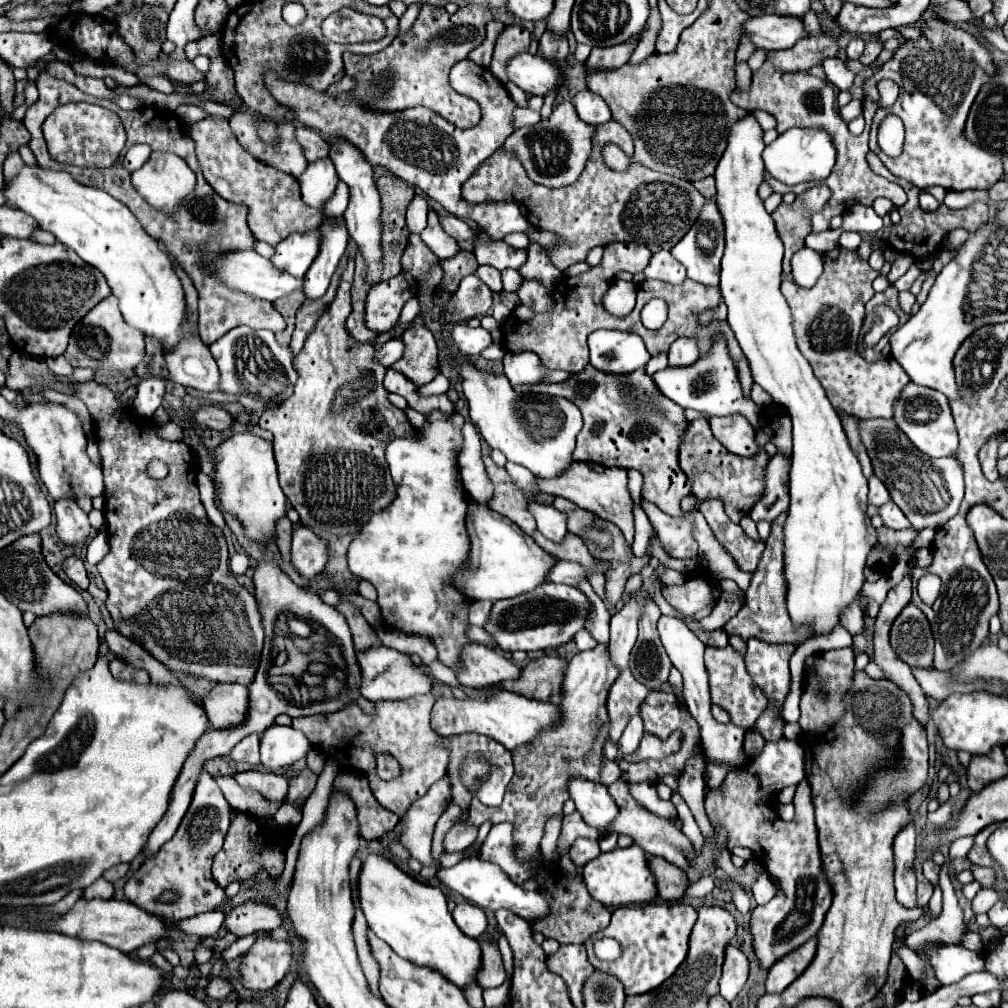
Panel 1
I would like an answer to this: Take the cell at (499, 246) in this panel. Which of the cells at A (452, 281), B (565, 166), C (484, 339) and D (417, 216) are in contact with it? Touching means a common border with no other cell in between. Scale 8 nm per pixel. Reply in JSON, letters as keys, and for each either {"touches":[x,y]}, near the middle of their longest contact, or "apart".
{"A":{"touches":[476,258]},"B":"apart","C":"apart","D":"apart"}

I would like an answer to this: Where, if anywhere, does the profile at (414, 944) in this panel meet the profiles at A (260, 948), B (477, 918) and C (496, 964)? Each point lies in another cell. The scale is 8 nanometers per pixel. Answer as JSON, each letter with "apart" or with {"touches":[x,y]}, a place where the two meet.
{"A":"apart","B":{"touches":[461,929]},"C":{"touches":[481,960]}}

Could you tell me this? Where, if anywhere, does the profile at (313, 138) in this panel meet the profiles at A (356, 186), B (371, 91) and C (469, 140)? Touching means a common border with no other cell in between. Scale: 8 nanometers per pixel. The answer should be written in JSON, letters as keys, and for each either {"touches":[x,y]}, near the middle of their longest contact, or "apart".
{"A":{"touches":[329,147]},"B":"apart","C":{"touches":[314,129]}}

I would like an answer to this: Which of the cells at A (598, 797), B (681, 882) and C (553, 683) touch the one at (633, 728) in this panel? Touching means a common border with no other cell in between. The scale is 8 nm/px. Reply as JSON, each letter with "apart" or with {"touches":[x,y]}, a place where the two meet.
{"A":"apart","B":"apart","C":"apart"}

